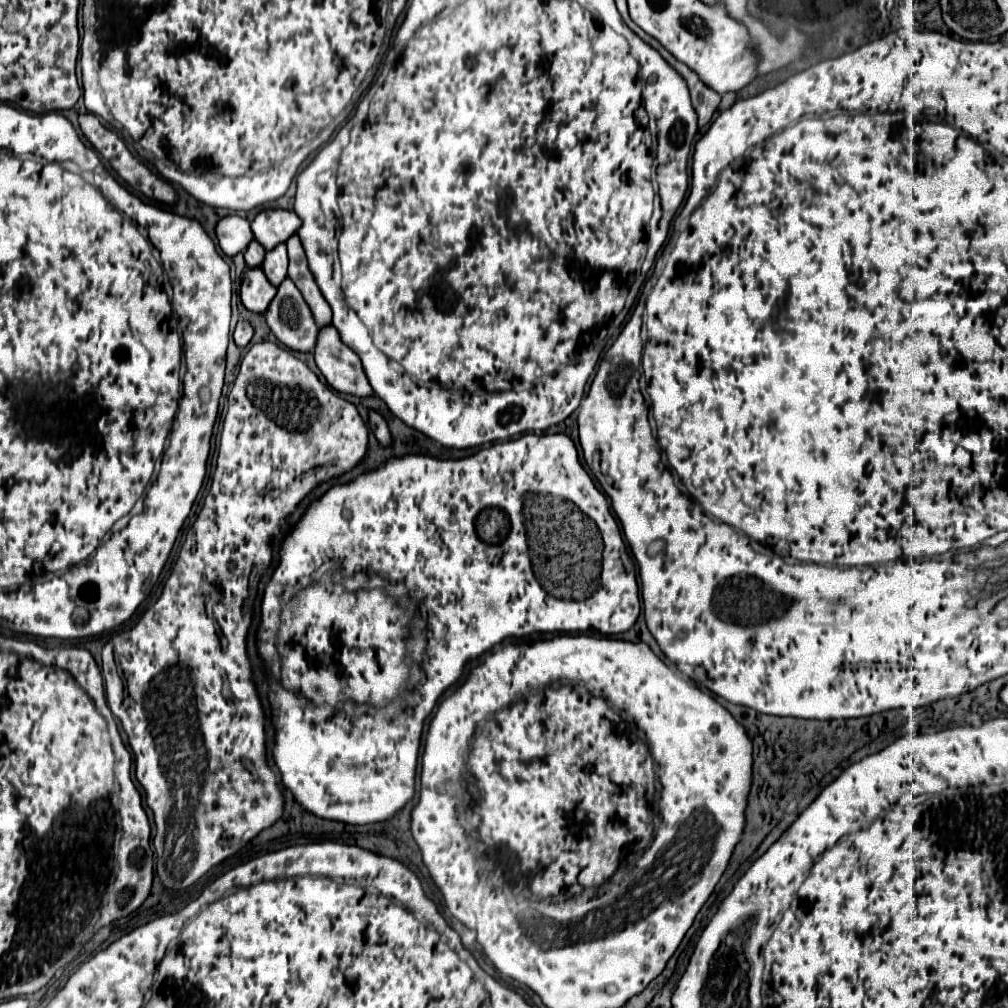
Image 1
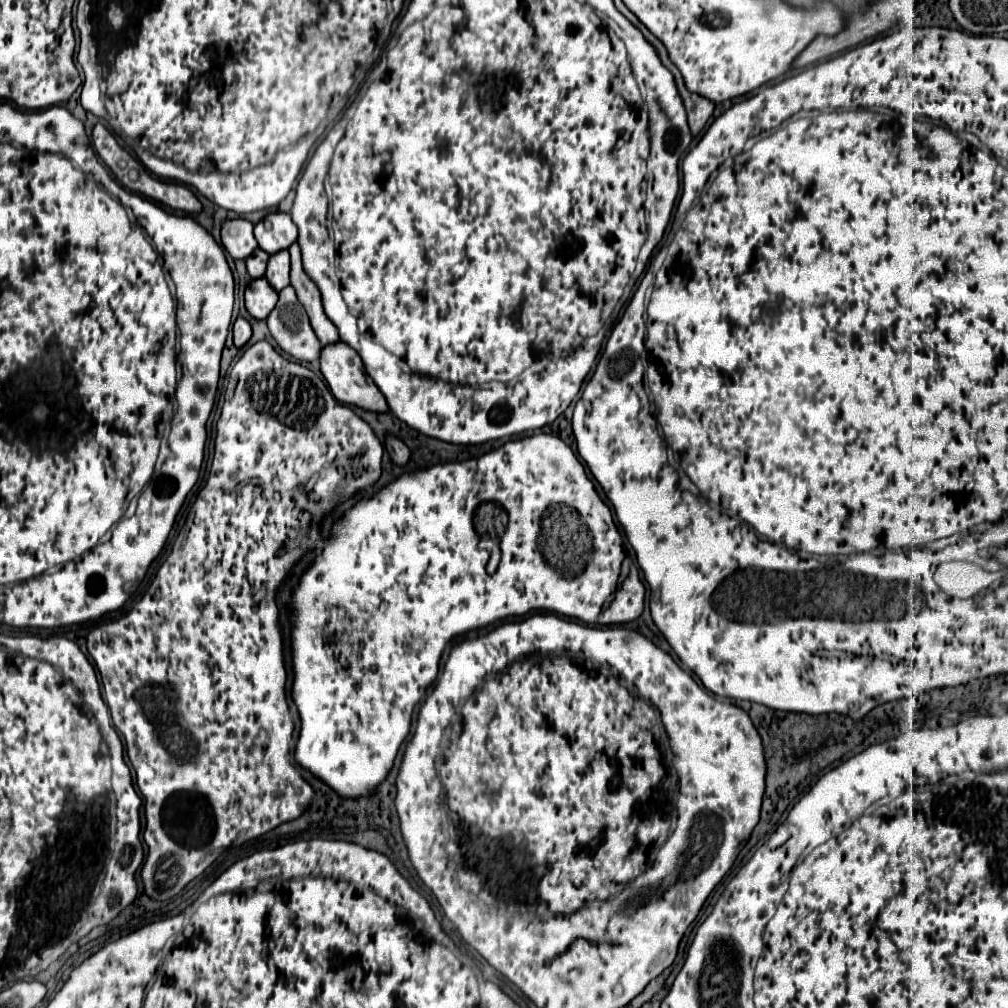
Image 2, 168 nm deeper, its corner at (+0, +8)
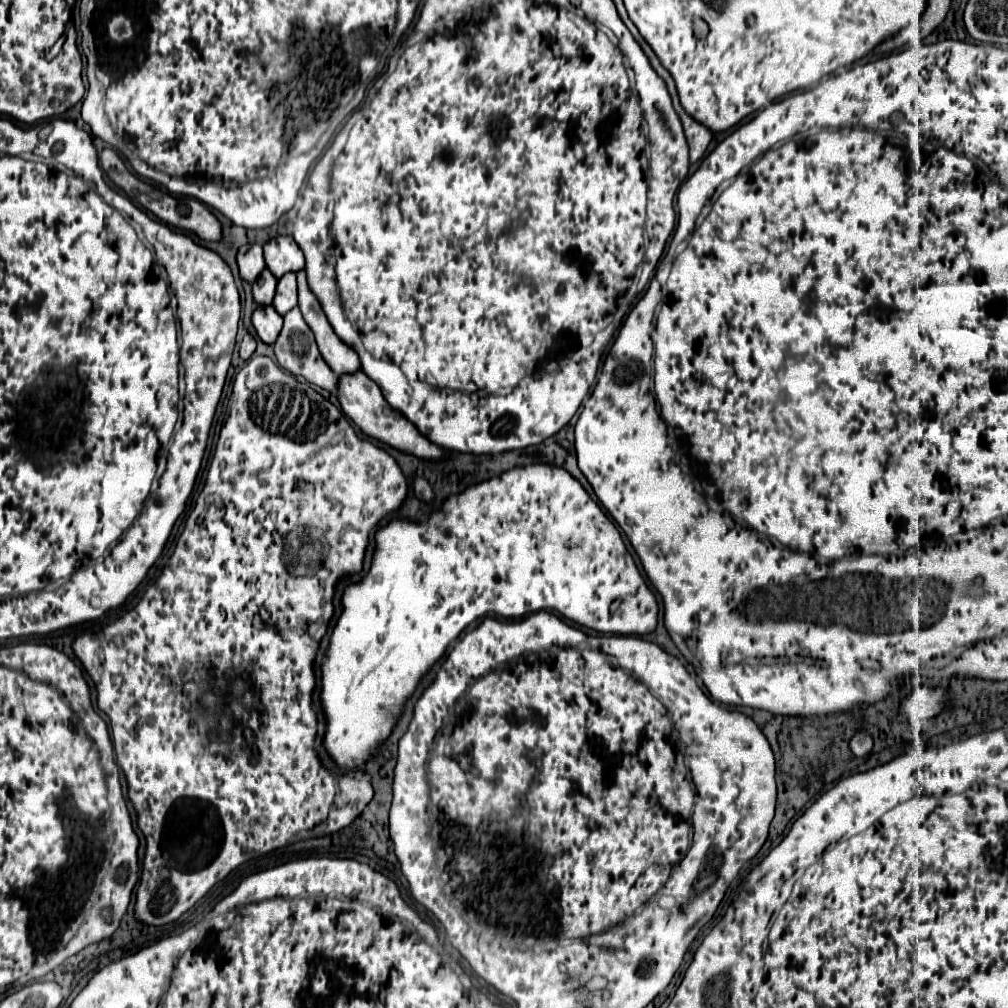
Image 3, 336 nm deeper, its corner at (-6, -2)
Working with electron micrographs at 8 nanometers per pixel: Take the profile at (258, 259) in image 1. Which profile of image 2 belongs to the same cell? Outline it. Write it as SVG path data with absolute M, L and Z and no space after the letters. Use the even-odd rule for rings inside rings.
M257 248L257 252L253 252L253 256L247 258L247 272L251 278L261 278L265 274L267 258L269 258L269 254L263 252L261 248Z

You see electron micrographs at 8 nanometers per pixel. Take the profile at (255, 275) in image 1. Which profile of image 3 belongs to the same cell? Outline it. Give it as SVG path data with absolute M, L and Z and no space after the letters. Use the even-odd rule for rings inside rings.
M259 306L253 312L253 326L265 344L273 344L283 328L283 316L279 316L273 306Z

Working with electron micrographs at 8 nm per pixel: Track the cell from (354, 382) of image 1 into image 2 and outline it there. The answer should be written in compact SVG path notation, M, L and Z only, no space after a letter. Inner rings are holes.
M337 342L337 344L329 344L329 348L321 348L321 374L325 376L333 396L341 402L341 404L349 404L349 406L359 406L371 412L385 412L389 410L385 396L379 392L379 388L373 384L373 380L369 380L365 368L363 368L363 360L357 352L353 352L353 348L349 348L345 342Z

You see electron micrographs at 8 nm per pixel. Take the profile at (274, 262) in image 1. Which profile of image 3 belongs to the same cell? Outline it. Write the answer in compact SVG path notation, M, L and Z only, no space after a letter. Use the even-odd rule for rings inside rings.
M285 274L277 282L277 294L275 294L275 300L273 300L273 308L283 316L291 308L295 308L295 306L297 306L297 282L295 282L295 274Z

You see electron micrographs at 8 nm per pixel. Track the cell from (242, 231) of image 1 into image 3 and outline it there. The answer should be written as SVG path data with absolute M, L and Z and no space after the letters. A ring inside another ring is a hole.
M259 244L243 246L237 254L237 264L239 264L239 274L245 282L255 282L259 274L265 268L265 258L263 258L263 248Z

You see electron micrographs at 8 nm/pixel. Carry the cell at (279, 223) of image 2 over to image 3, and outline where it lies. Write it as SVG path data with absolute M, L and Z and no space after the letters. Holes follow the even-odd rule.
M279 236L269 240L265 246L265 262L275 278L287 272L299 272L305 268L305 258L291 236Z

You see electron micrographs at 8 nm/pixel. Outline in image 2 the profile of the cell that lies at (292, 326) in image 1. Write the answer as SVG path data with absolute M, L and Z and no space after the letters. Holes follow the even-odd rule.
M293 286L279 292L279 302L267 316L267 326L281 350L291 354L295 360L313 362L319 358L321 346L317 344L317 336L313 336L313 328Z

